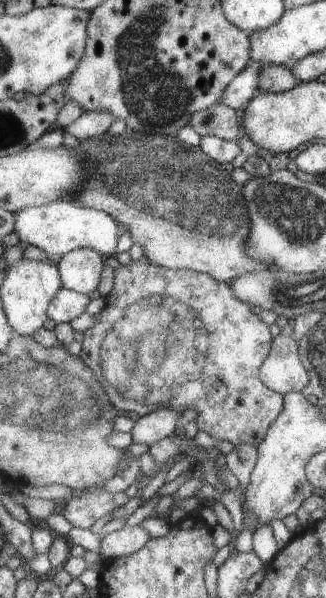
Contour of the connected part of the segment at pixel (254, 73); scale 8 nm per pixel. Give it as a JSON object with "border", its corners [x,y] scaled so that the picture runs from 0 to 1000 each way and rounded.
{"border":[[[767,102],[727,127],[702,135],[696,156],[687,157],[678,172],[739,187],[745,176],[788,157],[791,120],[804,110],[791,104]]]}

